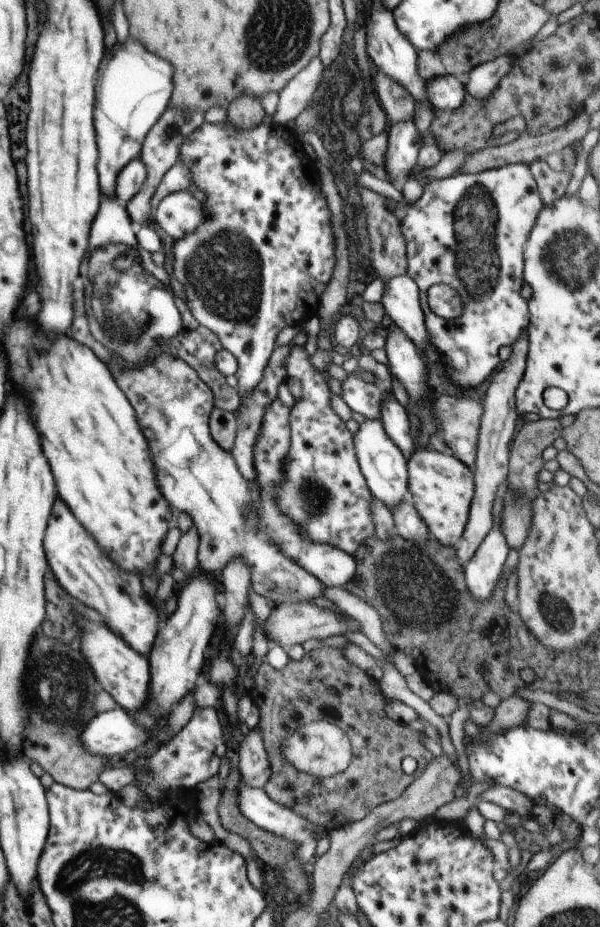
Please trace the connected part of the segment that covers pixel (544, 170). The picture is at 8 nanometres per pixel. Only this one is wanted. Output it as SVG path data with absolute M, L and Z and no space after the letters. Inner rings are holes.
M546 159L534 161L529 164L529 167L536 179L539 195L546 207L553 205L565 196L566 186L568 186L572 175L564 170L553 170L546 163Z

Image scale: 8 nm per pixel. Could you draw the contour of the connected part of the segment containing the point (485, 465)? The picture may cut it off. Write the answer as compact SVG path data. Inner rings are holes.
M526 328L513 344L513 351L510 358L505 362L504 368L494 374L494 380L492 380L482 404L484 412L479 424L477 457L473 470L475 493L469 510L468 522L456 544L457 559L462 566L466 566L493 527L493 502L495 501L495 495L498 494L498 485L507 480L512 440L521 422L521 417L515 409L515 392L527 367L528 349L529 334Z

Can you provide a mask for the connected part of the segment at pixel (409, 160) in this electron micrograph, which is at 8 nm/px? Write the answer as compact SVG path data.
M415 120L396 122L390 126L386 164L384 168L396 180L394 186L402 185L410 177L413 166L416 165L418 150L423 146L420 132Z

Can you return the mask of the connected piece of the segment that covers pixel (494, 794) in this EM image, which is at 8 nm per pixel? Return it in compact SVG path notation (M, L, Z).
M499 784L491 786L486 792L482 792L479 800L502 806L507 812L518 813L521 817L529 817L534 806L531 798L523 792Z

